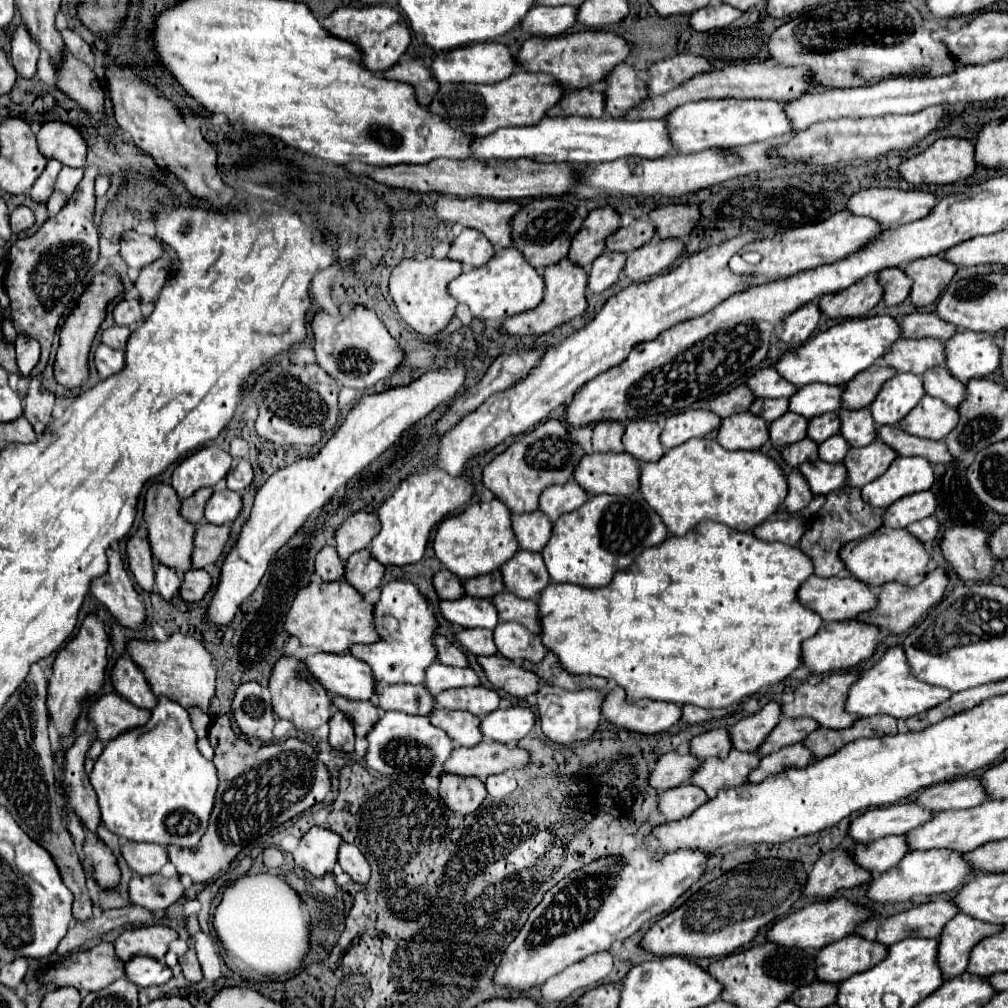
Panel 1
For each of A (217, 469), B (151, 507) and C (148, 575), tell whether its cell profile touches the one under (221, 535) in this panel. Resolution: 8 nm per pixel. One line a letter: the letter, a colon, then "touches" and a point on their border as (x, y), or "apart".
A: apart
B: touches (193, 547)
C: apart

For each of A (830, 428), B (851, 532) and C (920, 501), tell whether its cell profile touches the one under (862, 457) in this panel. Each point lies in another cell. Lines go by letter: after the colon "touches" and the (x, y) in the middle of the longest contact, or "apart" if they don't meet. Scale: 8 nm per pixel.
A: apart
B: touches (853, 487)
C: apart

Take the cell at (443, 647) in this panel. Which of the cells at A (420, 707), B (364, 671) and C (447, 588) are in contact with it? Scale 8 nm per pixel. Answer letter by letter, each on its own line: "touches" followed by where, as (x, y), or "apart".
A: apart
B: apart
C: apart

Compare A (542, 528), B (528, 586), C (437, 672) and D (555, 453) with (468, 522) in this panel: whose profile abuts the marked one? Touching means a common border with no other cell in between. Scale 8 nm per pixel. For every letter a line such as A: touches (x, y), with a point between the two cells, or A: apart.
A: touches (514, 532)
B: touches (510, 558)
C: apart
D: touches (504, 502)

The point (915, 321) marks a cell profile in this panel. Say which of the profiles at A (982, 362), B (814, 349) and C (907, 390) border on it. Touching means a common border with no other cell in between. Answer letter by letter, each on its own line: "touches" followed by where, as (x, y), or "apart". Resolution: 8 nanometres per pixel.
A: touches (951, 336)
B: touches (900, 327)
C: apart

